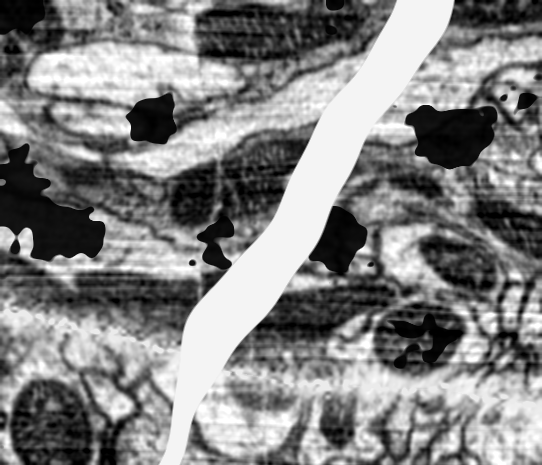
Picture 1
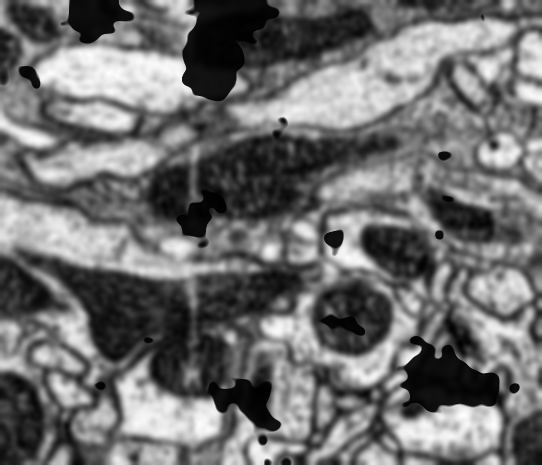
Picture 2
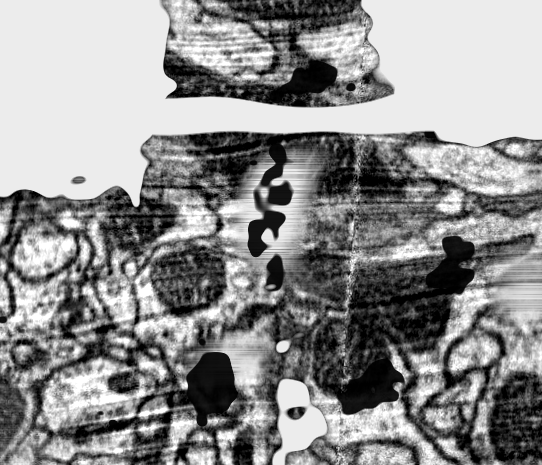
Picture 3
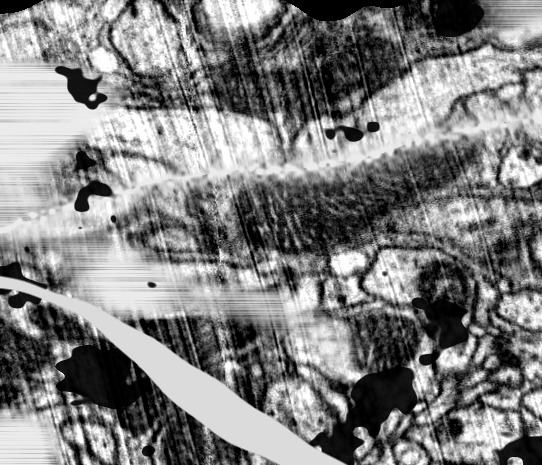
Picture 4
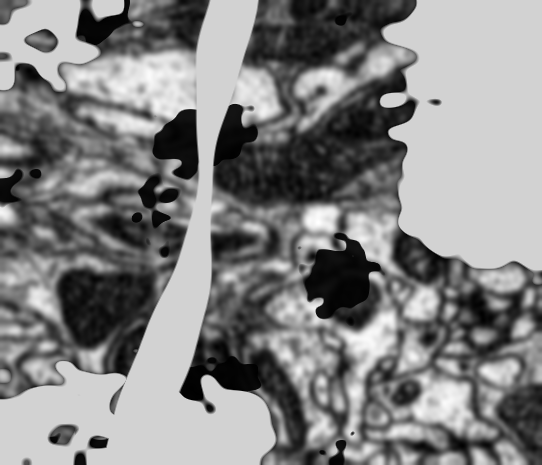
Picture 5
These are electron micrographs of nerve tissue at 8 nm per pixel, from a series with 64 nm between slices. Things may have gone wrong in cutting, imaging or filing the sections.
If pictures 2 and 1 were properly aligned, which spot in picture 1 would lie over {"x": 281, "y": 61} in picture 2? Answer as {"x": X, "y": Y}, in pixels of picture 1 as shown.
{"x": 291, "y": 58}

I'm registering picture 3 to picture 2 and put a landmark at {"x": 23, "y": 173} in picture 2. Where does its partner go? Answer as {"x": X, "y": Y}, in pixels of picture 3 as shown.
{"x": 528, "y": 182}

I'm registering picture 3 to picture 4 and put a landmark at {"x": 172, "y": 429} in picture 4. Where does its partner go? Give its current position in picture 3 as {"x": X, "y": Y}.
{"x": 381, "y": 345}

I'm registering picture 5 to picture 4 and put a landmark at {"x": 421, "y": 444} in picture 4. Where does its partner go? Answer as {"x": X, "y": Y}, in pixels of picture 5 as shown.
{"x": 383, "y": 402}

